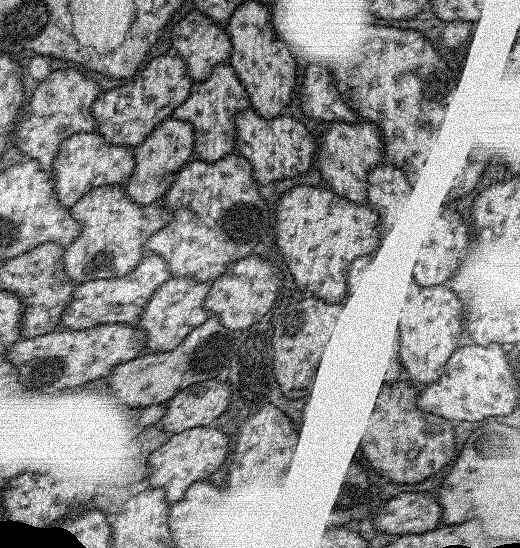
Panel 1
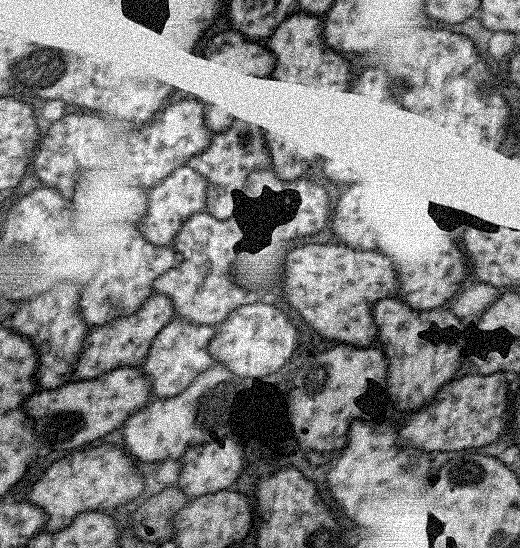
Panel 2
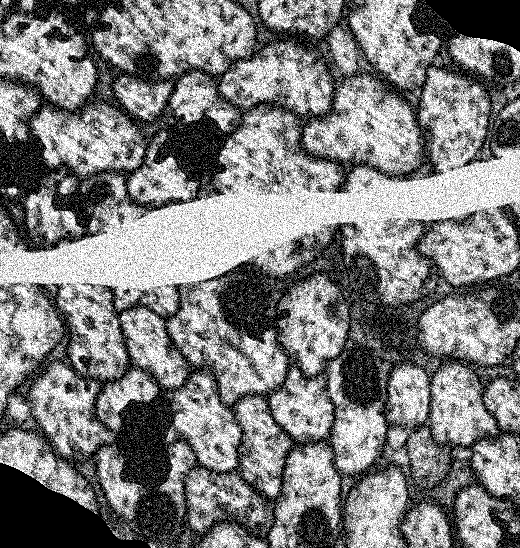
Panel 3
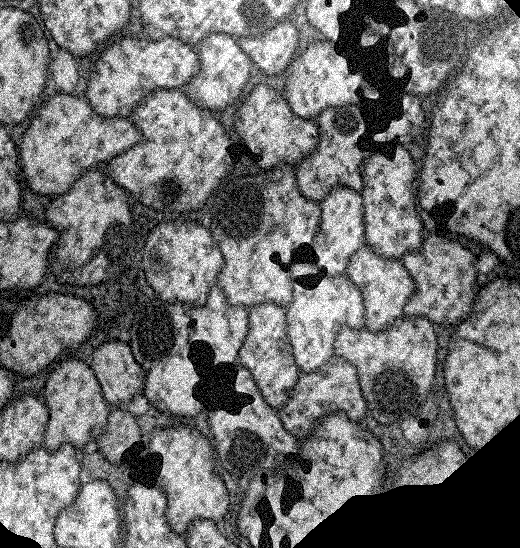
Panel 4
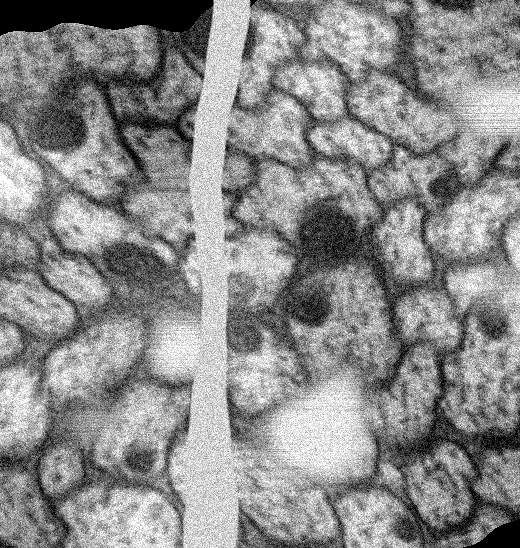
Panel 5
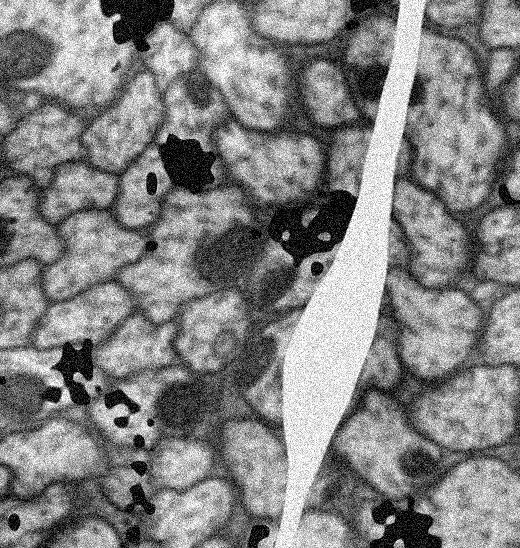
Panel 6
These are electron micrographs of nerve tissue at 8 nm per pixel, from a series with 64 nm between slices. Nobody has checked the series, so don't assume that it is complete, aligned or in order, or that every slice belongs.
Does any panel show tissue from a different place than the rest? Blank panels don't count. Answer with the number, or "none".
none

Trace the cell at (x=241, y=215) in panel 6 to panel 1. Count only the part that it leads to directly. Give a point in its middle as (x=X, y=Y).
(x=221, y=217)

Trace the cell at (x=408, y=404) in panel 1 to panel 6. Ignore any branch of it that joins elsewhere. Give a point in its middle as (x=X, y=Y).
(x=386, y=454)

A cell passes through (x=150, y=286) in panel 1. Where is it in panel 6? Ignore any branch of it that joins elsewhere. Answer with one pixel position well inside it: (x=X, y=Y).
(x=87, y=319)

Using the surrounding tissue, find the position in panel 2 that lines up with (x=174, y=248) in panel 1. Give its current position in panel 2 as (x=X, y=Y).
(x=186, y=289)

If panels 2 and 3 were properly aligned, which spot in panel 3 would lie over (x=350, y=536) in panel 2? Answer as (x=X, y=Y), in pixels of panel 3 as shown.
(x=518, y=281)

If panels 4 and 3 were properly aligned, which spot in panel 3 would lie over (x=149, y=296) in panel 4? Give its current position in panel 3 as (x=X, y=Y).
(x=351, y=347)

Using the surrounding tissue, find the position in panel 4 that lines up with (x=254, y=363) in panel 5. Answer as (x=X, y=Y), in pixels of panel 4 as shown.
(x=102, y=221)

